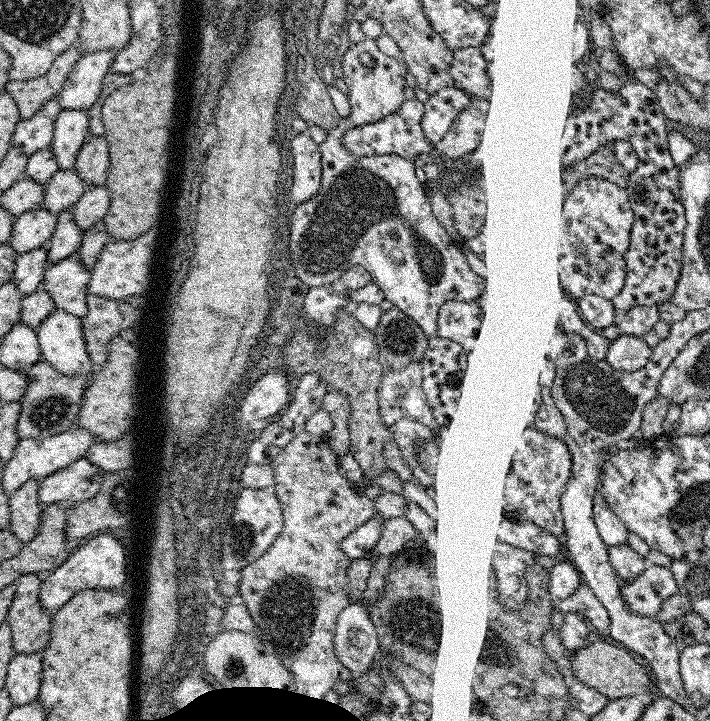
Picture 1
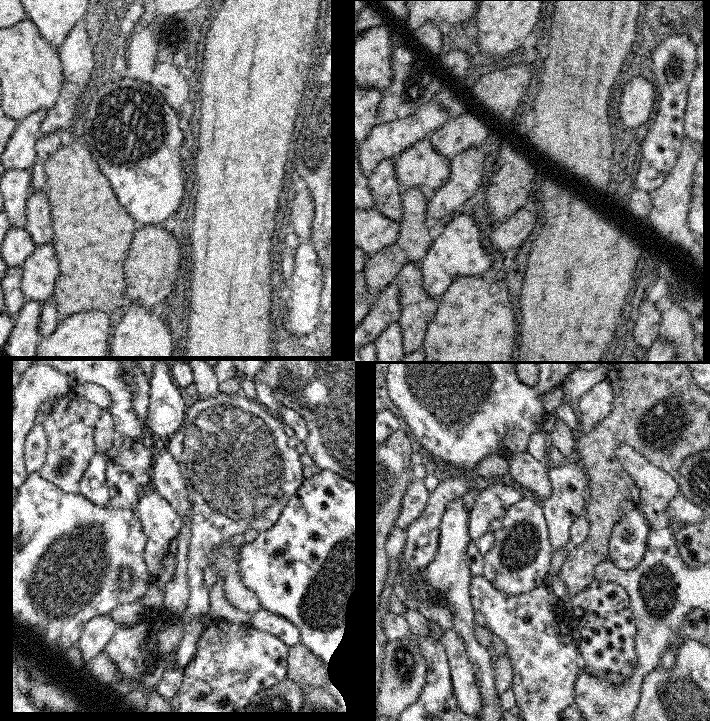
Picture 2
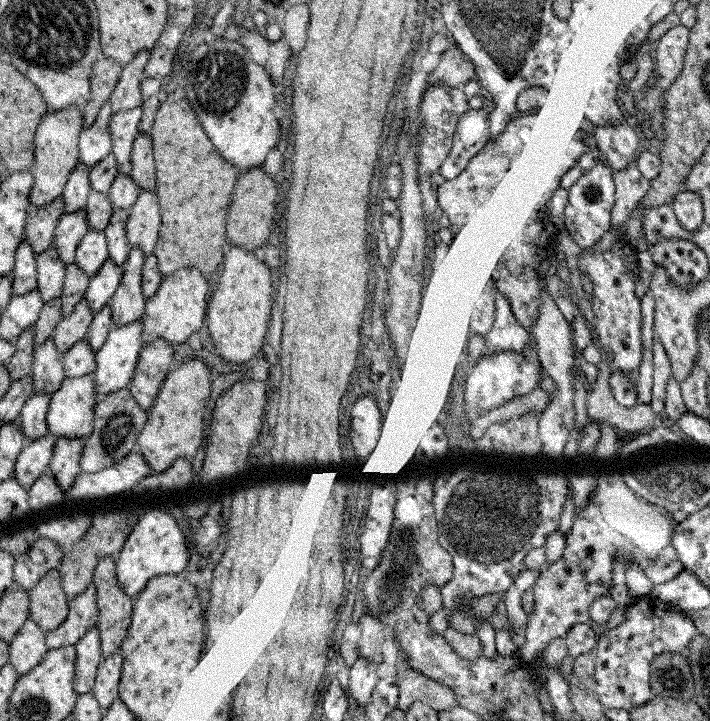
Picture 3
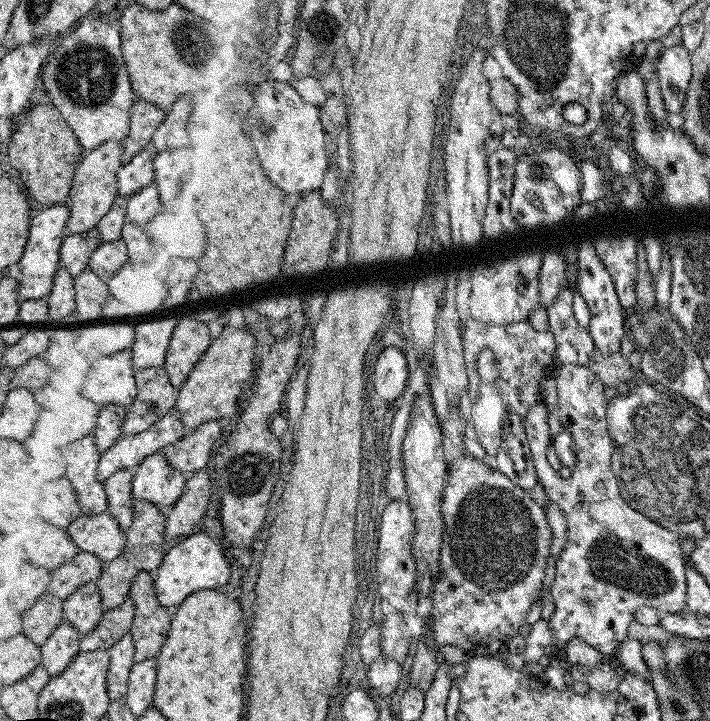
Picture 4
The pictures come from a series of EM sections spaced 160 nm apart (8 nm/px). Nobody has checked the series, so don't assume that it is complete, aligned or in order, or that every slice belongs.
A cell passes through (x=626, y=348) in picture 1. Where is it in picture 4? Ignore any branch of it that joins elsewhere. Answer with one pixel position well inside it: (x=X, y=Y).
(x=674, y=469)

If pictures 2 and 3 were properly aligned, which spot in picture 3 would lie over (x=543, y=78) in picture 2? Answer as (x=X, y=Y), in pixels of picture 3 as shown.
(x=269, y=406)

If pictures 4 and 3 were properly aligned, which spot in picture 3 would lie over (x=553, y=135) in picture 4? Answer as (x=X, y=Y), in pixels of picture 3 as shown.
(x=519, y=100)

